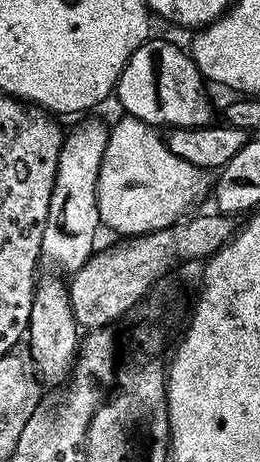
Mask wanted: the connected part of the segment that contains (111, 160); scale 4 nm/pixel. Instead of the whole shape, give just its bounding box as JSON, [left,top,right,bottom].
[97,114,208,237]

